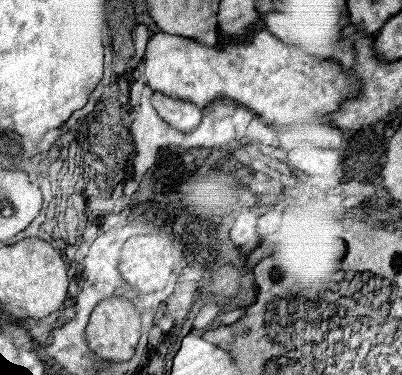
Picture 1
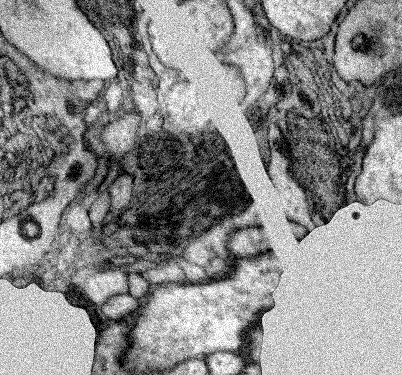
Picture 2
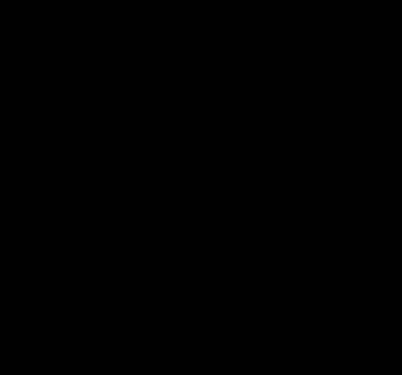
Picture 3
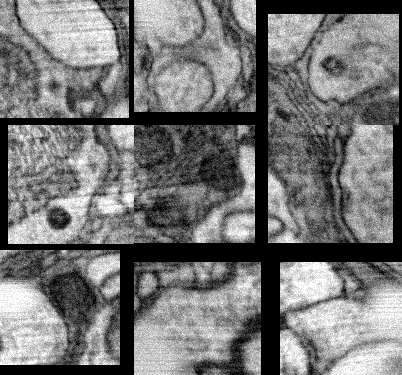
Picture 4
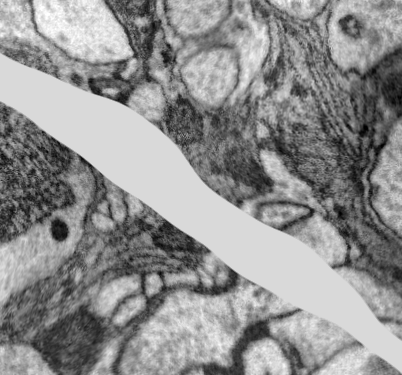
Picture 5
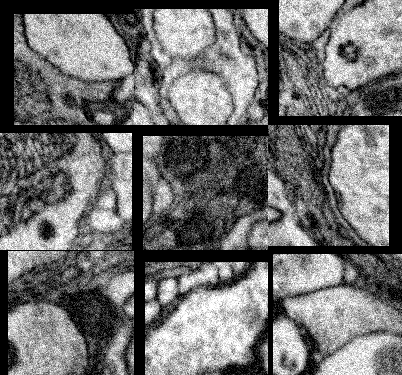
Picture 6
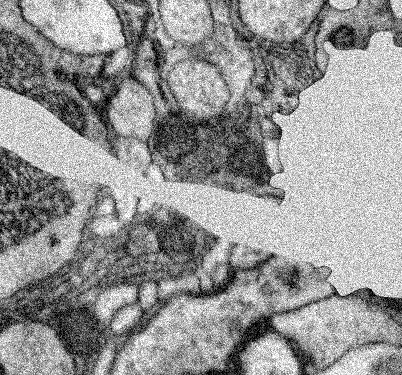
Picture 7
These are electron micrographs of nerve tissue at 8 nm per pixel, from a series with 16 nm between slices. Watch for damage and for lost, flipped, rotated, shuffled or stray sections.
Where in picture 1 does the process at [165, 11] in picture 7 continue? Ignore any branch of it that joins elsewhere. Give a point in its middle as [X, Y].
[112, 332]

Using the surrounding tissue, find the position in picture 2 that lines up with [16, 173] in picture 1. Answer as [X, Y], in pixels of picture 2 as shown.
[375, 78]

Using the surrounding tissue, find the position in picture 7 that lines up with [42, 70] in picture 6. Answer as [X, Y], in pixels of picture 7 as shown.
[35, 43]

